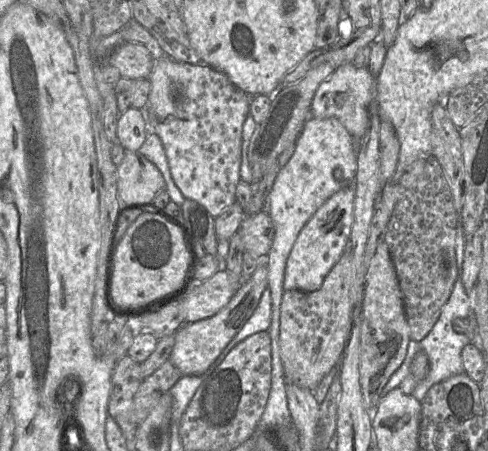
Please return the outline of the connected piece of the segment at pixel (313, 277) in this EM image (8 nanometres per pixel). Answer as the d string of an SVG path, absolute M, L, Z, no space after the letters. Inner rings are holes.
M354 184L342 188L330 197L305 224L287 259L283 288L313 292L318 290L326 276L346 250L354 221Z

